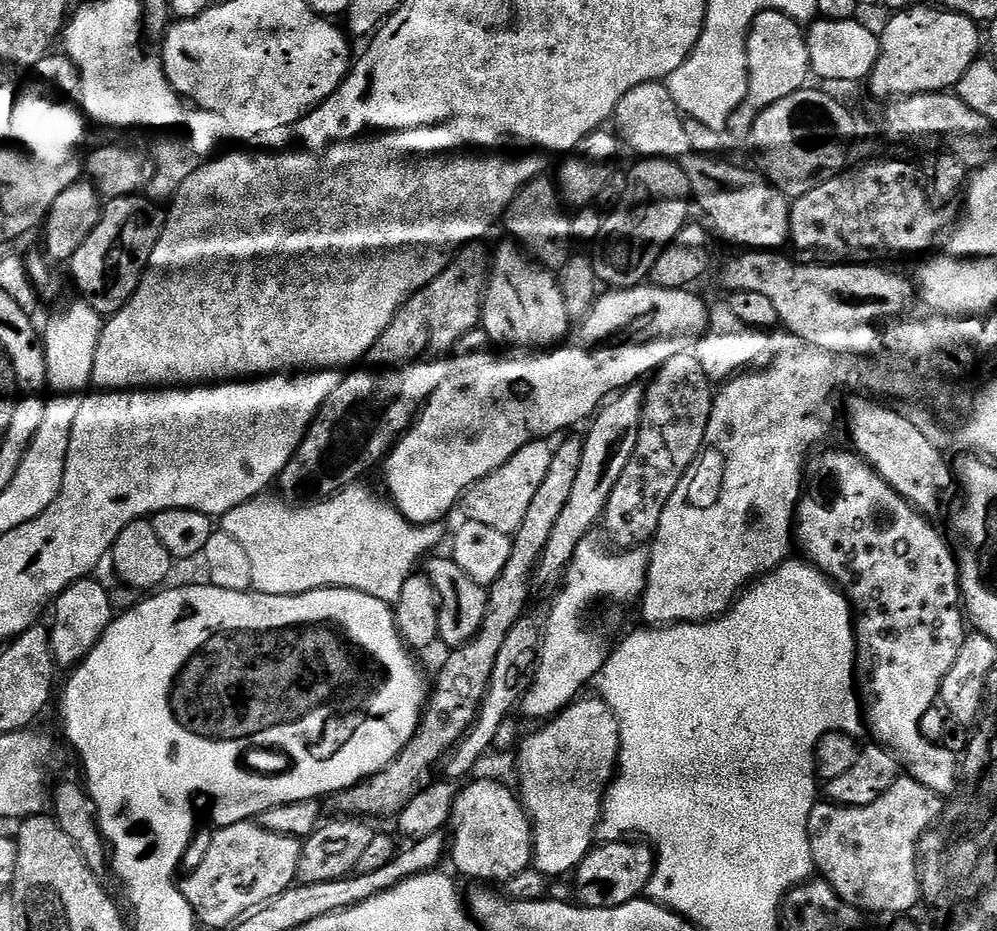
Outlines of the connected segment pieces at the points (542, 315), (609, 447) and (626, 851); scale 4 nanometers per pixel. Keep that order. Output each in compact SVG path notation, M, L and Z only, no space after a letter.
M507 243L494 248L490 256L480 327L496 346L505 344L508 348L551 349L561 343L570 331L560 281L549 269L541 268L529 259L519 244Z
M643 383L630 384L591 417L587 425L588 433L583 433L582 436L582 466L578 469L578 479L574 481L574 491L566 501L558 523L550 533L550 542L546 542L546 550L540 559L539 583L540 580L544 584L552 584L555 580L556 583L563 581L574 558L574 550L578 550L583 540L589 539L591 532L588 531L595 524L597 527L601 523L604 507L614 486L618 486L618 478L622 478L622 470L626 470L630 458L634 458L634 450L638 446L638 430L642 426L645 391Z
M628 838L597 843L574 869L577 896L575 899L585 908L617 908L631 900L639 900L648 892L648 884L652 880L655 869L656 854L647 843L633 842Z

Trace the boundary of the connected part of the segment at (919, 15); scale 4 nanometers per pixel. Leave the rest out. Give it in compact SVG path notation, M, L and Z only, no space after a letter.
M935 6L907 8L905 12L895 13L893 20L879 33L880 53L872 75L866 81L866 87L872 91L876 100L892 102L901 96L917 96L920 92L948 92L970 70L970 66L981 55L980 32L977 21L966 18L957 12L945 12Z

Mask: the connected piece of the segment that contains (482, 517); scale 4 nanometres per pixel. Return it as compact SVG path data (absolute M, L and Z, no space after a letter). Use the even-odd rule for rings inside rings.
M533 440L512 455L498 471L491 472L486 479L468 488L460 504L461 509L464 508L464 518L467 521L481 522L498 533L515 535L526 518L527 507L531 505L535 492L542 486L543 479L550 470L552 449L547 441Z

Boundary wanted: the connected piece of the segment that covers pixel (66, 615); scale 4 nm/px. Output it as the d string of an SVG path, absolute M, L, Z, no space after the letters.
M96 578L79 580L70 585L62 595L56 597L54 609L56 617L50 623L50 646L52 656L61 669L71 670L81 664L94 650L102 634L110 627L114 619L112 596L96 581Z

